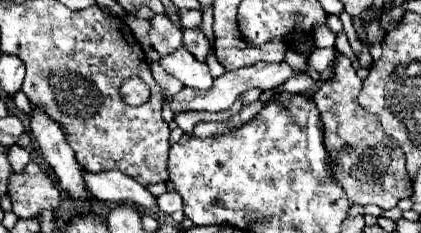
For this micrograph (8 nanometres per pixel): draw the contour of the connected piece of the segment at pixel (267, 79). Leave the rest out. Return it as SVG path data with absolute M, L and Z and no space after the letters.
M259 62L259 64L245 66L245 68L239 68L239 70L233 70L233 72L225 72L223 76L215 78L215 84L213 84L213 88L211 88L209 92L201 92L201 90L195 90L195 88L183 88L181 92L177 92L177 94L171 98L169 106L171 106L173 112L181 112L181 110L183 110L183 112L187 112L187 110L221 112L221 110L231 108L231 104L237 100L237 96L243 94L243 92L247 92L247 90L251 90L251 88L259 88L261 92L267 92L267 90L271 90L271 88L275 88L275 86L287 82L289 78L295 78L295 76L299 76L299 74L309 76L313 82L319 82L319 80L321 80L321 78L319 78L319 72L315 72L315 70L311 68L309 62L305 64L303 70L291 68L287 62L279 62L279 64Z

